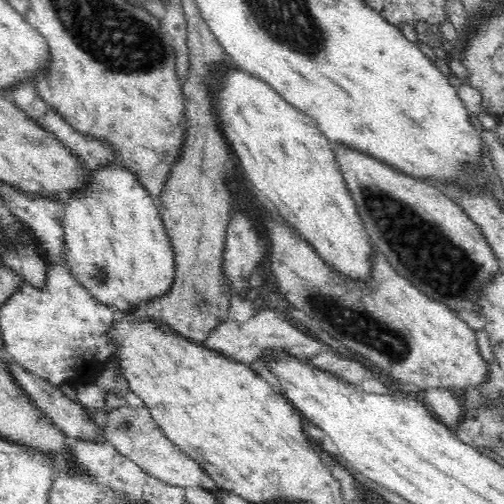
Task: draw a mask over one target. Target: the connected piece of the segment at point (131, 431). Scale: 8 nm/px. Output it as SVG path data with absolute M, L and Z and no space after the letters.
M124 405L112 409L107 415L108 420L103 427L103 438L116 450L133 460L146 474L157 478L175 487L200 487L202 486L202 476L205 473L203 468L190 458L185 452L182 452L175 443L168 440L164 431L154 422L149 408L132 408L130 405Z

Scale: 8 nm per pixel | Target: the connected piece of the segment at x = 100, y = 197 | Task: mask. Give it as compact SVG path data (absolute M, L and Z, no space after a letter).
M113 163L111 169L96 169L89 174L87 185L85 189L79 193L70 195L65 200L66 208L64 208L64 218L62 220L62 227L64 227L64 251L66 251L66 263L70 267L70 273L74 275L74 279L78 280L78 283L82 284L90 295L98 299L98 302L108 305L110 308L118 308L123 313L129 313L132 309L138 310L142 306L142 302L146 300L156 298L158 295L165 295L173 285L175 277L175 256L170 239L166 229L164 228L163 218L160 215L159 208L154 206L154 202L150 193L146 191L146 187L140 183L138 175L128 171L126 167Z

